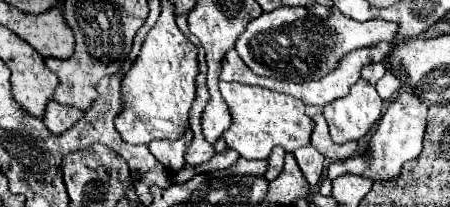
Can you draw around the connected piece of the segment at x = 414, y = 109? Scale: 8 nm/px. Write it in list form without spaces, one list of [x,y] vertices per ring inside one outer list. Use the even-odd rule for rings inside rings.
[[[399,92],[395,100],[387,106],[385,116],[381,118],[375,134],[371,136],[369,142],[369,152],[367,156],[351,156],[347,160],[331,162],[327,168],[327,178],[333,180],[343,174],[371,174],[373,180],[393,180],[399,176],[403,164],[407,160],[413,160],[421,152],[423,144],[423,134],[427,128],[427,106],[413,94],[413,92]]]

